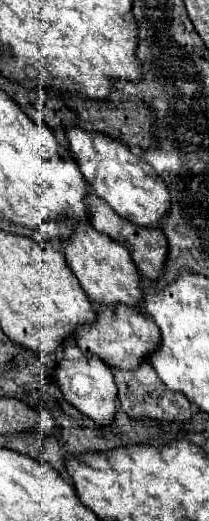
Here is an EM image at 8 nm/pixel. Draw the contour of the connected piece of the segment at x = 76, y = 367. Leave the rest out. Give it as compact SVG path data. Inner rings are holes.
M68 346L64 350L64 360L56 366L54 376L58 380L60 390L64 392L64 398L78 408L82 414L86 414L90 420L94 420L100 426L110 426L116 416L116 400L118 400L118 388L114 384L112 370L102 364L98 358L86 358L86 354L78 346Z

